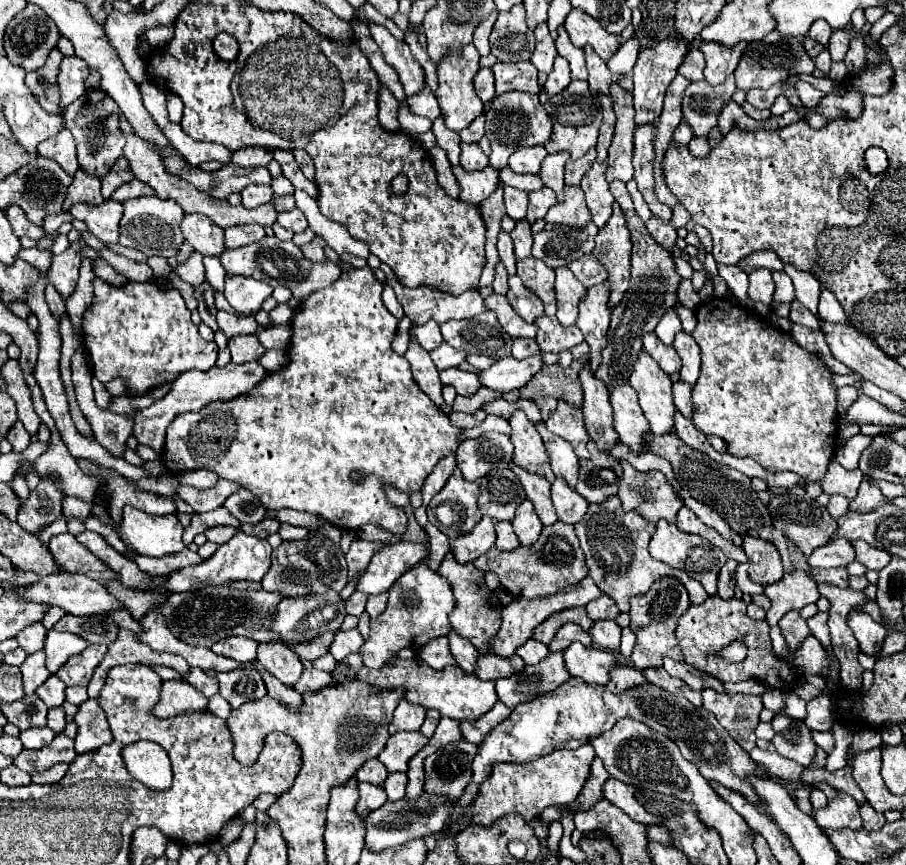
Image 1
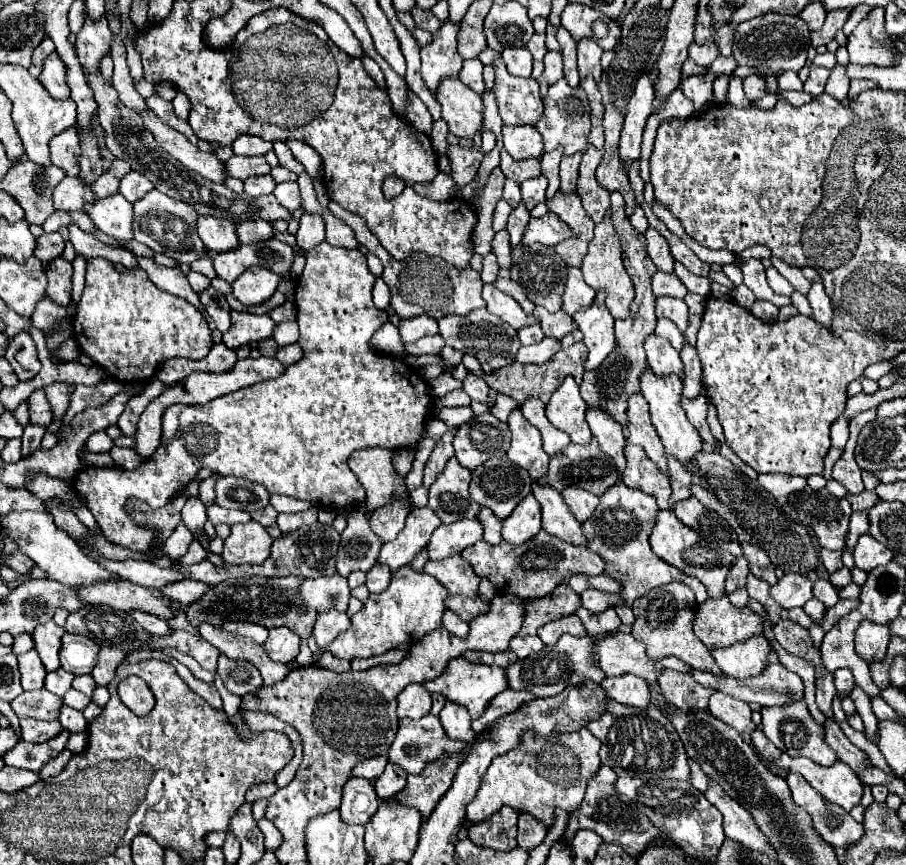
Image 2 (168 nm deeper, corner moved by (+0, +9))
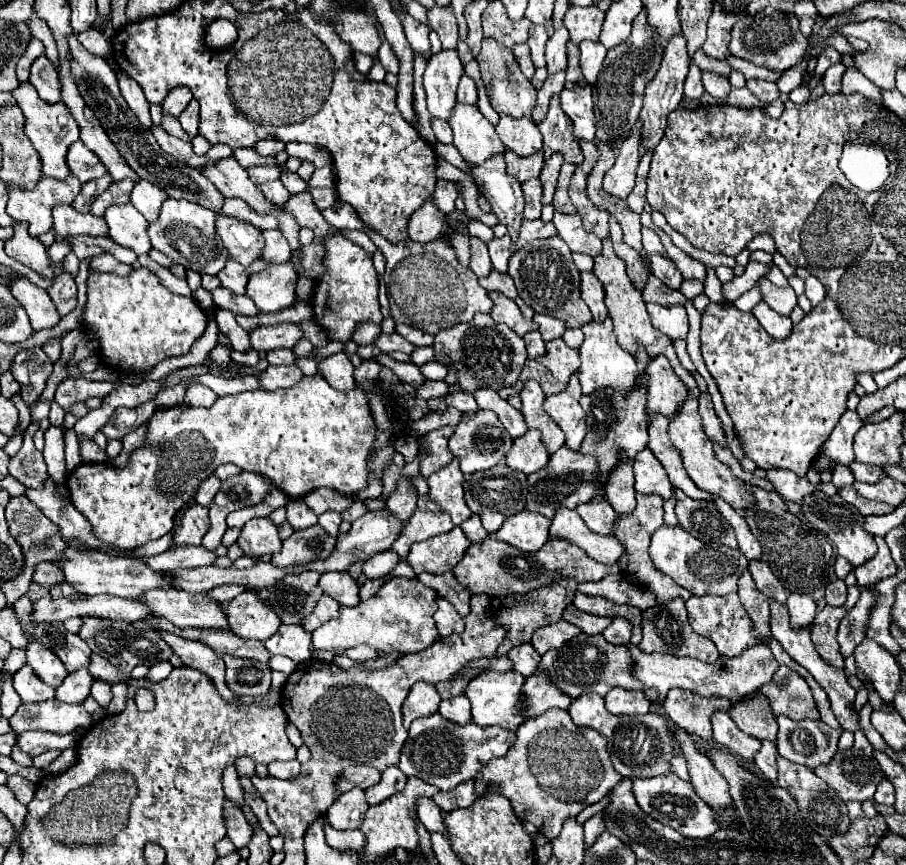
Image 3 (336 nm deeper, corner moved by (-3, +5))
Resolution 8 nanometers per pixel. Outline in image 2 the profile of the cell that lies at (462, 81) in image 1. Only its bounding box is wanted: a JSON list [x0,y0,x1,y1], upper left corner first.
[437,77,483,139]

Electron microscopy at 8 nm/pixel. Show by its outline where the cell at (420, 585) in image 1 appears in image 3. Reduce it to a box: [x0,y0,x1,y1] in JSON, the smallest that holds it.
[312,577,438,653]

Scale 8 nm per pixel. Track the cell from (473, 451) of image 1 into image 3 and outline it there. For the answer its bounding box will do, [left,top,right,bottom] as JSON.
[450,411,512,473]

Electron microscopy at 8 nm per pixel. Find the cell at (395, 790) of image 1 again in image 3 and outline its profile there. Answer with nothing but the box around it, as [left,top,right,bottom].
[366,767,406,805]

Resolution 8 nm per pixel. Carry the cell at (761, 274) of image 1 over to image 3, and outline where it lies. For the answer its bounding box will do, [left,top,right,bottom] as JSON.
[758,277,796,315]

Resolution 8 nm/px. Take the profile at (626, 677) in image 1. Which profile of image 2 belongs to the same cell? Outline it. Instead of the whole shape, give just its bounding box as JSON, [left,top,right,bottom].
[601,675,651,709]

